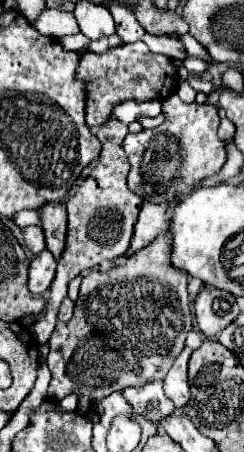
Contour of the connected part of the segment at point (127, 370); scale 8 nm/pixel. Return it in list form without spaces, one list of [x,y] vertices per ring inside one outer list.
[[[172,233],[156,237],[148,247],[128,255],[122,263],[108,271],[90,271],[84,275],[78,301],[74,303],[74,315],[68,323],[58,323],[48,341],[48,367],[52,381],[48,387],[48,397],[62,399],[68,393],[80,395],[80,413],[88,413],[88,407],[96,399],[106,397],[112,389],[138,387],[156,379],[164,379],[174,359],[184,349],[186,333],[192,329],[192,311],[186,291],[188,273],[176,269],[170,261],[172,253]]]

